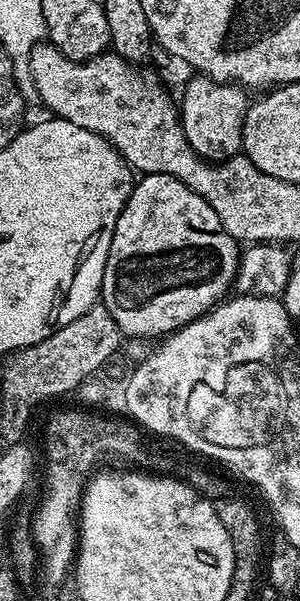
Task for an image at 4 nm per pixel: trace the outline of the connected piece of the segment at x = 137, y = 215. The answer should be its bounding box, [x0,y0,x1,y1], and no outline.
[99,174,239,339]

